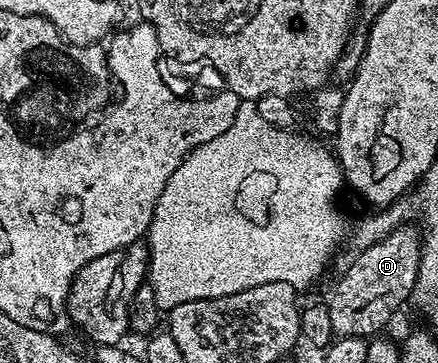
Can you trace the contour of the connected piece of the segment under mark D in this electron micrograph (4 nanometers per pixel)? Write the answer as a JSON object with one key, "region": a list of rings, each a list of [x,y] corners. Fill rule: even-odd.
{"region":[[[403,223],[384,235],[375,243],[364,246],[363,251],[352,261],[338,281],[331,297],[327,299],[329,319],[338,338],[357,336],[371,337],[380,334],[380,331],[400,309],[401,305],[412,298],[416,285],[416,277],[420,267],[420,253],[422,238],[420,230],[411,223]]]}

